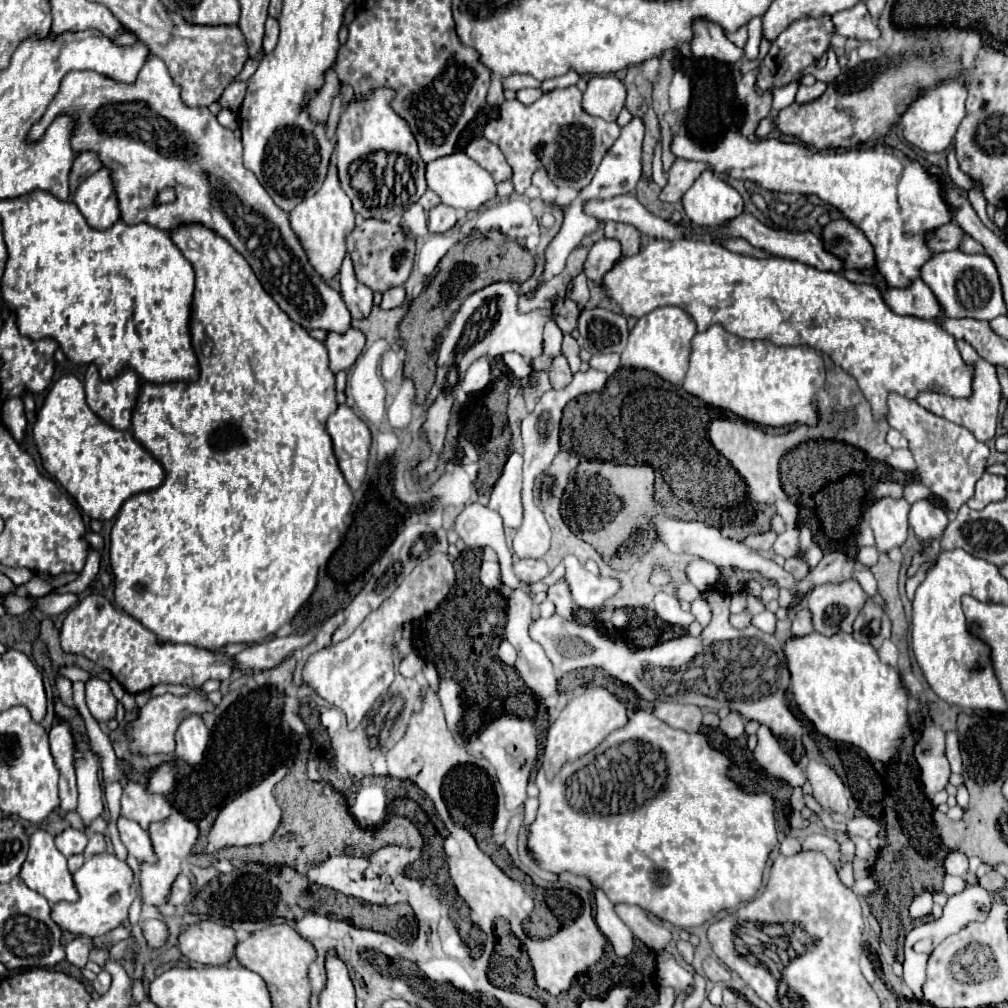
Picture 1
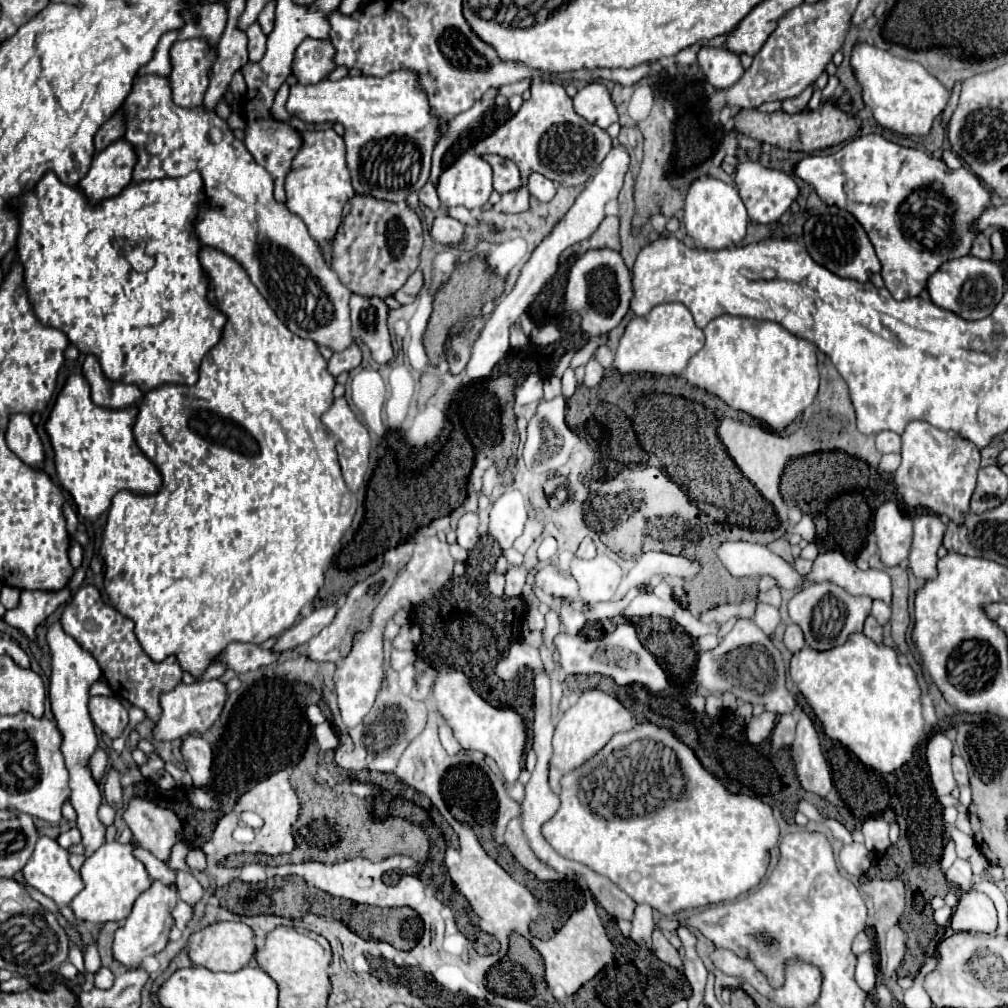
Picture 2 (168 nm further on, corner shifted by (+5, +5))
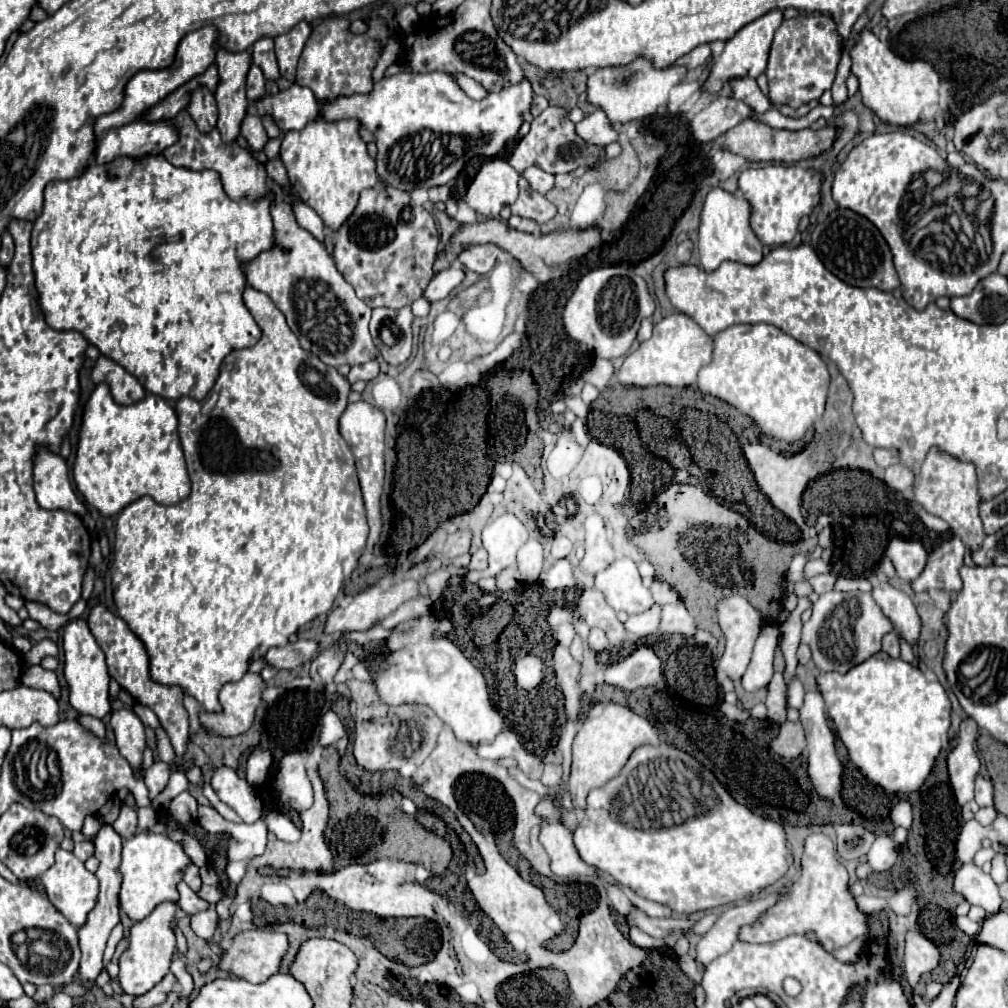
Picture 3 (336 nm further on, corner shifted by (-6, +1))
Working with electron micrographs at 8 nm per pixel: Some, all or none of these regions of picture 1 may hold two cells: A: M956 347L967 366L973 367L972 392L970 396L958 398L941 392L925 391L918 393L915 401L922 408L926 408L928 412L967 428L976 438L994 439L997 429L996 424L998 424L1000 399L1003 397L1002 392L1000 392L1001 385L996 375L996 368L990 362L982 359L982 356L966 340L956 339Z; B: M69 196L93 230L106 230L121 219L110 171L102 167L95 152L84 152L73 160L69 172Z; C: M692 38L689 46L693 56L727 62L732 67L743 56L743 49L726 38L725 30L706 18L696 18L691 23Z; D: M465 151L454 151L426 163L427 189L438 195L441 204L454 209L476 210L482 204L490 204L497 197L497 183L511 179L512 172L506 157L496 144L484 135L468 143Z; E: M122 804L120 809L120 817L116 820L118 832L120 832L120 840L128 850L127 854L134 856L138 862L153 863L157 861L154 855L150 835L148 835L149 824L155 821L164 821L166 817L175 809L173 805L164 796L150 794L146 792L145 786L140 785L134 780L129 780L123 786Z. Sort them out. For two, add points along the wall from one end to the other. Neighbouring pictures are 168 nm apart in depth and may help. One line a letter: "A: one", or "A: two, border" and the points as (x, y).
A: one
B: two, border (102, 167), (92, 173), (75, 190), (72, 197)
C: one
D: two, border (464, 152), (483, 167), (496, 183)
E: two, border (120, 815), (134, 819), (146, 831)

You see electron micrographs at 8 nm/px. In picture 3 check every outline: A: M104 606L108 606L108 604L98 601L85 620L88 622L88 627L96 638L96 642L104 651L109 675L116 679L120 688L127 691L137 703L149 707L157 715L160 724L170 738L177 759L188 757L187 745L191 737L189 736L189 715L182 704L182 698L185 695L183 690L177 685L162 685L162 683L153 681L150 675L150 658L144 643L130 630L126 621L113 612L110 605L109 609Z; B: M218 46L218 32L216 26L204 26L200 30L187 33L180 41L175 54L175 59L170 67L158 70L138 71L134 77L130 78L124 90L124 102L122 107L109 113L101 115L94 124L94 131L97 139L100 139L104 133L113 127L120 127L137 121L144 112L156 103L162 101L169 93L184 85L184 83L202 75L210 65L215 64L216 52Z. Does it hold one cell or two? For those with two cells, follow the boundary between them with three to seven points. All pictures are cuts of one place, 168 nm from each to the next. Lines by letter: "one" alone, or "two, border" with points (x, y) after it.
A: one
B: one

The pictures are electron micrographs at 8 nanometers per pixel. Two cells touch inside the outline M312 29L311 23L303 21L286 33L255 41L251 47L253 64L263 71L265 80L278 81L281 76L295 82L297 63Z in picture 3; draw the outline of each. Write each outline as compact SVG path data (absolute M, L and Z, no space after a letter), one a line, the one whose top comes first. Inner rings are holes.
M307 21L298 23L286 33L273 38L281 77L295 82L297 63L304 44L308 42L313 26Z
M265 36L264 38L255 41L251 47L253 64L258 65L263 71L265 80L271 79L278 81L280 79L280 71L275 53L275 43L272 37Z

